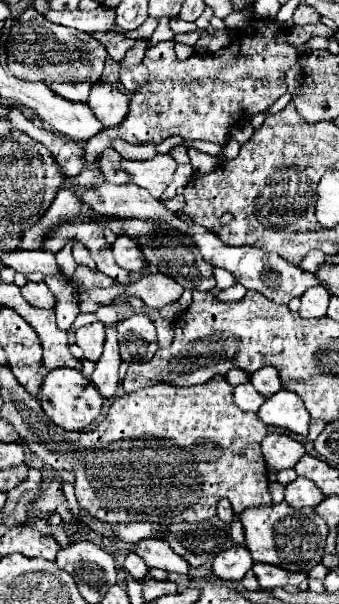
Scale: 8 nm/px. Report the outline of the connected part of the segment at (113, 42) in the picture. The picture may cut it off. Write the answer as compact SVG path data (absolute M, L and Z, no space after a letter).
M106 31L106 33L92 33L92 37L100 39L108 51L108 55L114 59L114 61L120 61L124 59L126 51L130 47L134 47L136 39L132 37L126 37L126 35L120 35L120 33L112 33L112 31Z

